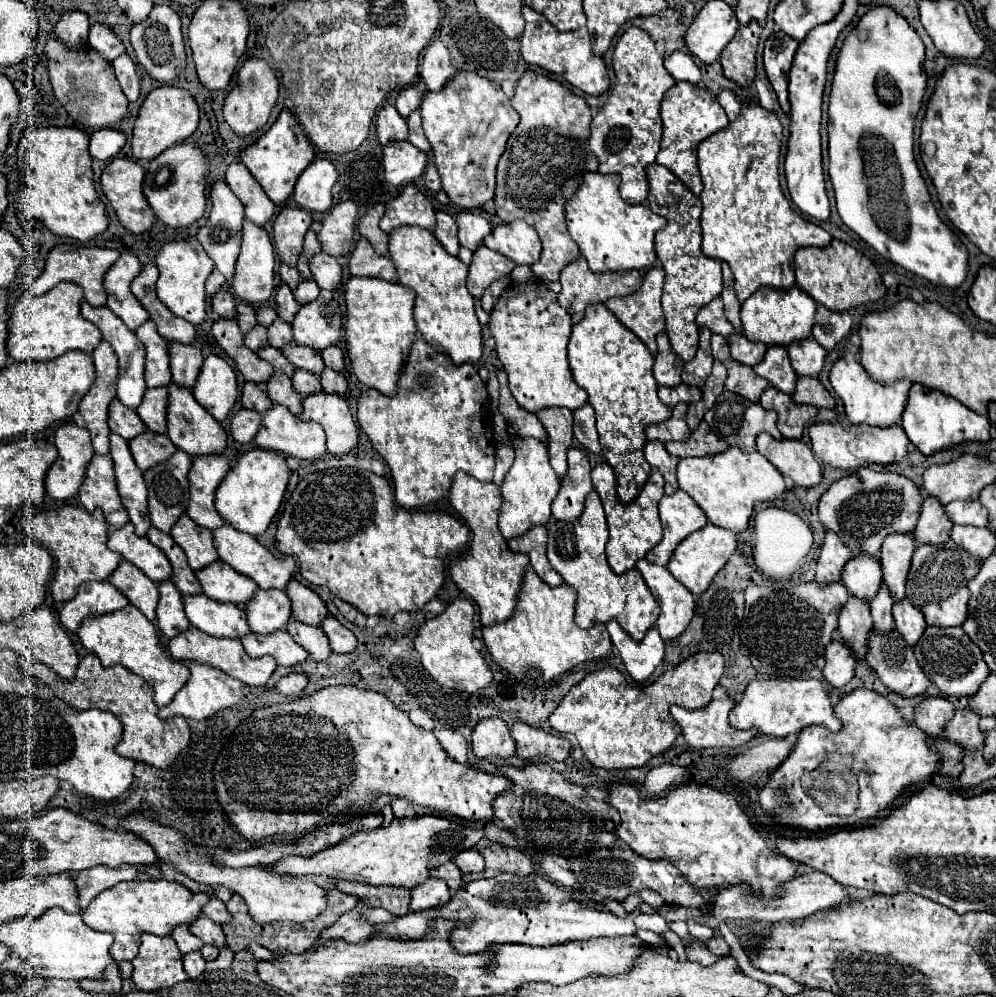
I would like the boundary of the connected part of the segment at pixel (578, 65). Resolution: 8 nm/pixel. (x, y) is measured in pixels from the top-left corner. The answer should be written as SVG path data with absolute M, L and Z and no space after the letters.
M527 5L523 7L523 17L525 17L527 25L525 25L525 31L519 41L521 41L521 55L527 63L539 65L551 73L565 77L573 87L581 89L587 95L601 95L603 91L609 89L607 67L601 57L593 55L591 37L589 37L587 27L561 33L543 15L539 15L537 11L533 11Z

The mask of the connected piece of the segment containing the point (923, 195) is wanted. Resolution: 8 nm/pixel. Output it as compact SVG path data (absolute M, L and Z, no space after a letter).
M873 7L873 9L869 9L859 19L855 29L849 31L849 35L845 37L843 47L841 47L841 51L837 55L837 61L835 61L835 73L833 73L833 81L831 81L831 93L829 93L829 161L831 161L829 177L831 177L833 189L835 189L837 211L839 211L841 219L843 219L843 223L849 229L853 229L863 241L867 241L881 257L891 259L893 263L901 265L903 269L907 269L907 271L911 271L911 273L915 273L919 277L925 277L931 283L945 285L945 287L959 287L965 281L965 277L967 277L967 247L963 245L963 241L937 215L937 209L935 209L935 205L931 201L927 185L925 185L925 181L923 181L923 177L919 173L919 167L915 163L915 157L913 157L913 121L915 121L915 117L917 117L917 113L921 109L923 93L925 93L925 85L927 85L927 77L925 77L925 71L923 71L923 59L925 59L925 47L923 47L921 37L891 7Z

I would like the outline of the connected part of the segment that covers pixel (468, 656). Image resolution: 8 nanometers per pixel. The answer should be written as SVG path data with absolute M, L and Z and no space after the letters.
M453 599L445 611L423 623L415 637L415 649L421 655L423 667L429 675L445 687L475 693L491 683L491 671L479 651L473 647L473 615L475 609L469 599Z

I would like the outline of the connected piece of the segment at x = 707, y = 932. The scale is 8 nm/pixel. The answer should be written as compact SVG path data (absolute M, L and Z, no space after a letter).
M689 919L687 925L689 925L689 933L691 933L691 937L695 937L695 939L709 939L709 937L713 935L713 929L709 929L709 927L697 923L695 919Z

